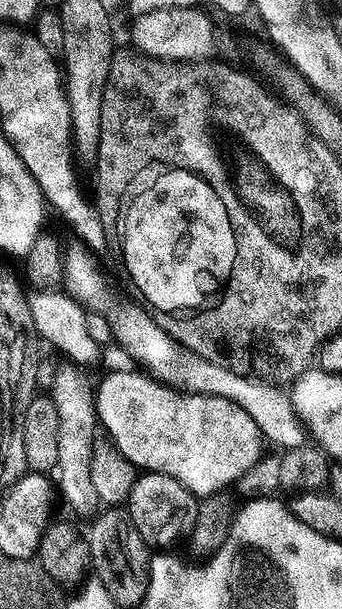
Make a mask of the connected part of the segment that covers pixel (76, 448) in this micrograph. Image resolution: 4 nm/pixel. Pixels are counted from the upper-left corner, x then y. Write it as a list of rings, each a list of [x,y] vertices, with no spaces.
[[[74,369],[74,370],[78,370],[78,371],[60,371],[60,372],[58,372],[56,375],[56,380],[54,380],[52,383],[52,390],[50,390],[50,396],[53,400],[53,402],[55,402],[57,405],[58,417],[61,419],[59,422],[59,426],[58,426],[58,457],[57,457],[57,461],[56,461],[55,470],[58,472],[58,474],[60,473],[60,487],[59,487],[59,483],[58,483],[59,494],[60,494],[60,491],[62,494],[64,494],[65,501],[68,502],[69,505],[72,506],[73,509],[76,510],[78,514],[88,515],[87,517],[92,517],[92,516],[95,516],[97,514],[97,512],[99,512],[101,510],[101,507],[102,507],[102,504],[100,502],[98,494],[96,494],[96,492],[94,491],[93,482],[90,479],[91,453],[95,447],[95,443],[98,438],[98,420],[96,417],[96,401],[94,398],[93,388],[91,386],[88,388],[87,377],[84,376],[82,372],[80,372],[83,370],[80,370],[80,369]]]

